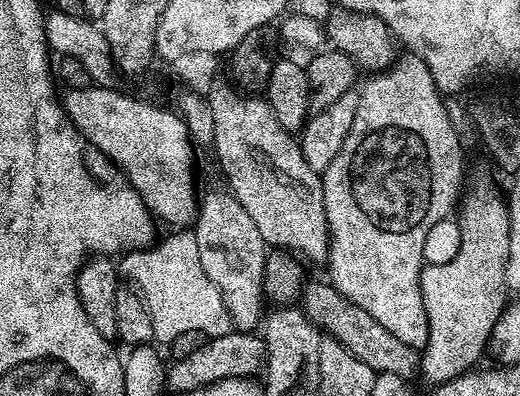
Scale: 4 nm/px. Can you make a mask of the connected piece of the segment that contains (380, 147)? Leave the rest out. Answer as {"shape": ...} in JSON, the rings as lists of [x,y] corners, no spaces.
{"shape":[[[404,57],[388,69],[373,73],[364,90],[359,91],[358,112],[354,112],[346,144],[330,160],[330,168],[322,172],[328,221],[326,267],[327,277],[337,292],[370,312],[402,344],[410,344],[410,348],[420,352],[428,342],[428,317],[420,291],[420,271],[426,262],[424,248],[430,232],[459,203],[464,150],[460,147],[461,131],[450,120],[448,106],[434,84],[434,76],[430,76],[430,68],[421,58]]]}

